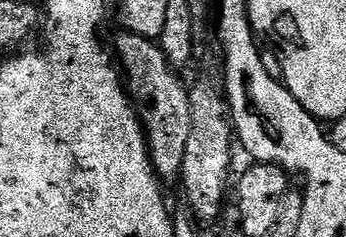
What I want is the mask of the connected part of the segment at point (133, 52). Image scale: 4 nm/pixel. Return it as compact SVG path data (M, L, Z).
M123 33L113 46L113 51L121 64L131 102L143 121L143 130L147 132L147 146L151 148L155 174L163 181L174 175L176 178L183 169L185 145L189 145L188 84L179 80L180 72L172 67L156 40Z

